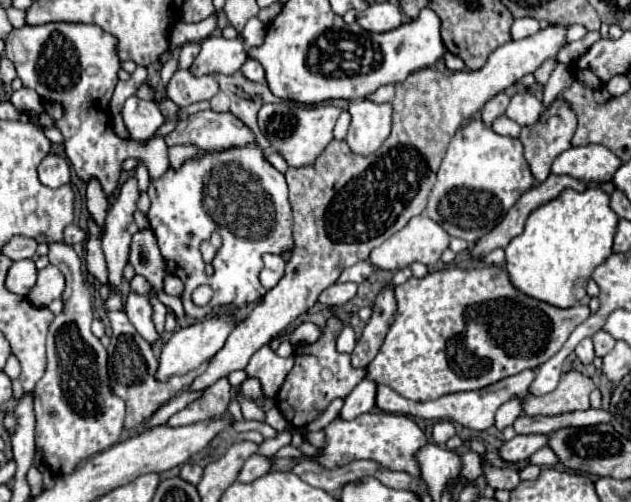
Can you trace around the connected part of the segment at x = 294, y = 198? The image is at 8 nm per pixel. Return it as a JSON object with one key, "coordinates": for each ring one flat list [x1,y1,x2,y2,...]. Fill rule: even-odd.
{"coordinates":[[549,24,547,28,539,30,537,34,525,40,511,40,499,46,487,60,481,70,461,70,461,72,439,72,435,68,423,68,413,72,405,82,395,84,395,98,391,100,393,106,393,130,385,144,371,156,357,156,349,150,347,142,333,140,319,158,301,168,289,168,285,172,289,184,289,202,293,208,293,240,295,246,291,250,291,258,285,268,285,276,277,282,275,288,267,290,261,302,251,310,251,314,235,326,229,334,225,346,209,360,207,370,193,380,187,392,201,392,221,376,227,376,233,370,241,370,247,366,251,356,265,346,271,338,281,334,293,320,305,314,311,306,315,306,319,294,335,284,341,270,363,262,369,258,369,252,383,244,389,236,399,232,407,226,413,216,419,216,427,208,427,196,435,184,435,174,439,164,445,156,449,140,455,136,457,128,469,120,477,110,483,108,487,100,495,94,503,92,507,86,515,84,525,74,533,74,543,62,557,58,559,50,567,44,567,30,569,24]]}

